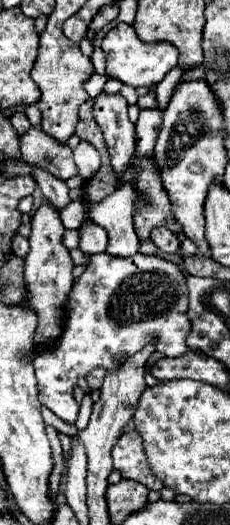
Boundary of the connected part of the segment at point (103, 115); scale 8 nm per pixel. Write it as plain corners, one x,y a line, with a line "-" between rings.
101,92
97,98
93,98
93,116
103,130
111,164
117,172
125,172
135,150
135,124
131,124
127,118
127,106
127,100
119,92

